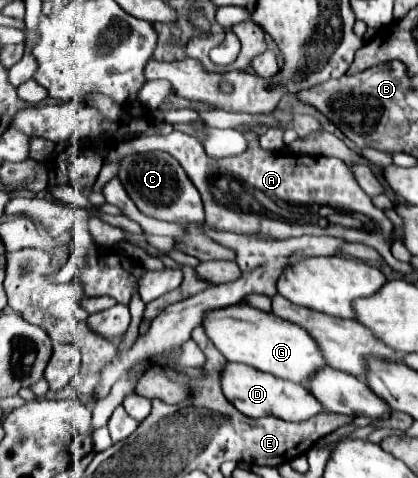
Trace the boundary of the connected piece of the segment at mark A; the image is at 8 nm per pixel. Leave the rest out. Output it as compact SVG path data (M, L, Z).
M174 130L168 136L156 136L156 138L138 138L138 140L130 140L124 144L118 144L110 150L108 160L110 164L102 168L94 190L92 192L100 192L102 186L116 176L116 168L118 162L132 152L148 152L148 150L164 150L168 154L172 154L182 168L186 170L188 178L192 180L192 184L198 188L202 202L204 202L204 224L212 230L222 230L222 232L236 232L236 234L244 234L244 236L268 236L274 240L286 240L286 238L294 238L294 236L302 236L302 234L314 234L314 236L336 236L336 238L344 238L348 242L362 242L368 244L372 248L376 248L380 252L380 256L388 256L390 252L390 244L388 238L392 234L392 222L386 218L386 214L376 208L370 200L368 194L362 192L362 188L358 186L356 178L352 176L350 168L340 160L340 158L328 158L328 156L284 156L284 152L270 152L270 150L262 150L258 144L258 134L252 132L244 132L244 136L248 136L248 152L242 152L240 156L228 156L224 160L212 160L206 152L204 146L188 136L182 134L178 130Z

